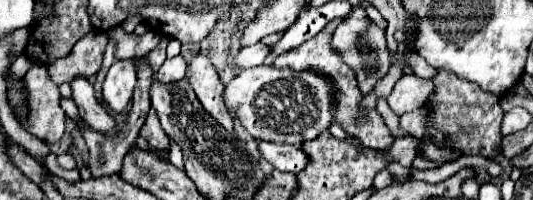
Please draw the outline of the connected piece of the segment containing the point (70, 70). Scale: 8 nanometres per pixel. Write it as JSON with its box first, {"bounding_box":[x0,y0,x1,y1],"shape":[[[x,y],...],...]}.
{"bounding_box":[47,30,107,98],"shape":[[[91,30],[79,40],[79,44],[73,46],[73,50],[67,56],[47,66],[49,76],[59,86],[63,98],[71,98],[71,82],[77,76],[91,78],[93,74],[99,72],[105,46],[107,46],[107,34]]]}

